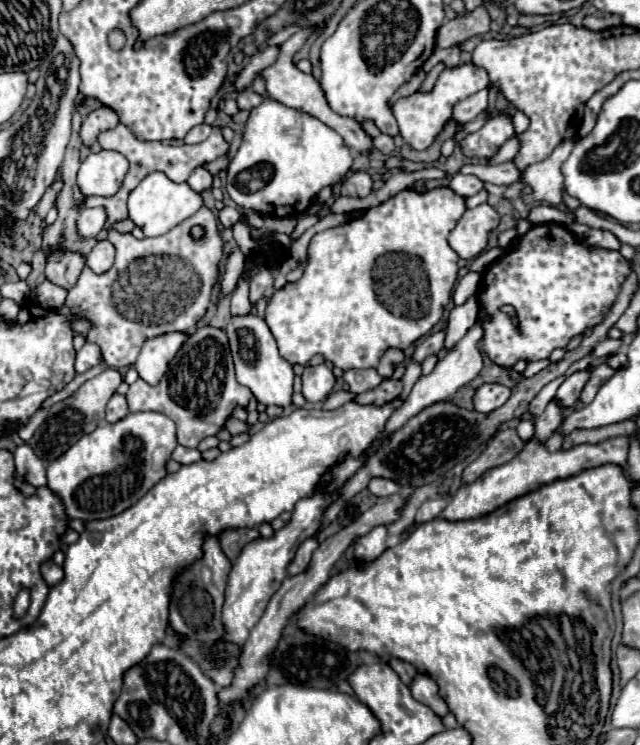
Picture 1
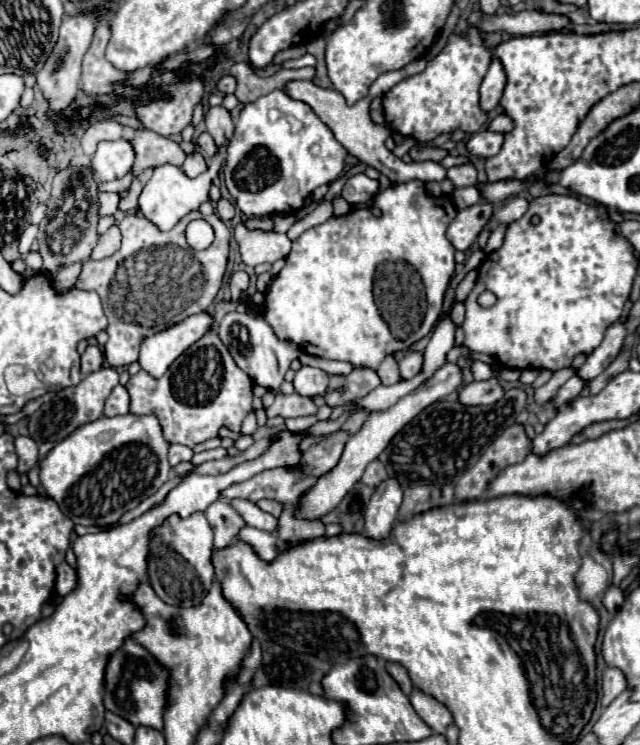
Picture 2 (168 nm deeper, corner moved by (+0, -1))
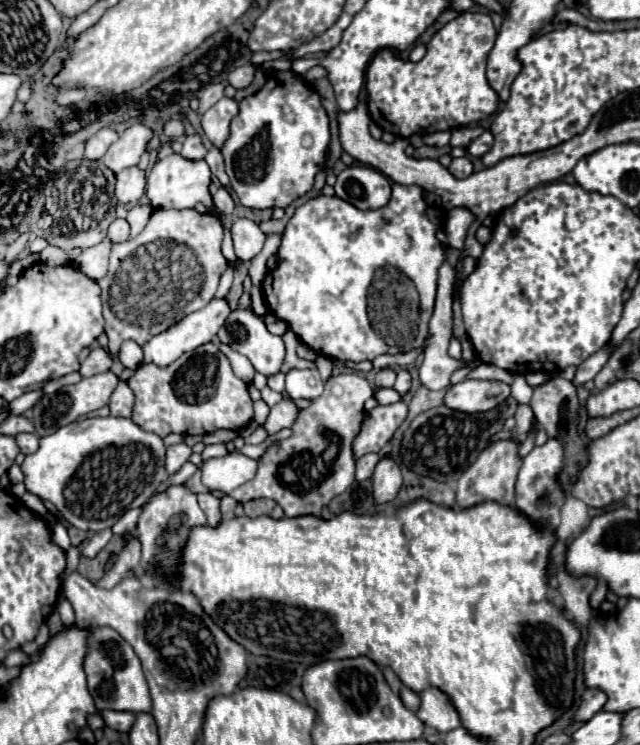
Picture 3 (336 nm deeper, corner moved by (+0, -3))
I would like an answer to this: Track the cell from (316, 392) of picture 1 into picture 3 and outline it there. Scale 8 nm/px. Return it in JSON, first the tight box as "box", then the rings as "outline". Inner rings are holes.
{"box":[285,369,323,399],"outline":[[[291,369],[285,379],[285,391],[291,399],[315,399],[323,393],[323,385],[317,369]]]}

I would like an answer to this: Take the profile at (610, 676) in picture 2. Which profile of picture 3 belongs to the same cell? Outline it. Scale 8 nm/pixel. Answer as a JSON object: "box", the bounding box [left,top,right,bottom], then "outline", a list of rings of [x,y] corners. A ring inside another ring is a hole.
{"box":[577,689,607,723],"outline":[[[587,689],[583,693],[583,701],[577,711],[577,721],[581,721],[581,723],[589,721],[595,713],[599,713],[603,709],[605,703],[607,703],[607,695],[601,689]]]}

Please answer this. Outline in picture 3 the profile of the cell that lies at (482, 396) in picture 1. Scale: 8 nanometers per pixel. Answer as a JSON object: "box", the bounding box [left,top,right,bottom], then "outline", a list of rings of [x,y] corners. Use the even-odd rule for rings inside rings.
{"box":[445,381,511,413],"outline":[[[461,381],[457,385],[451,385],[445,395],[445,405],[463,411],[463,413],[479,413],[489,411],[499,405],[499,393],[501,401],[505,401],[511,393],[509,385],[501,381]]]}

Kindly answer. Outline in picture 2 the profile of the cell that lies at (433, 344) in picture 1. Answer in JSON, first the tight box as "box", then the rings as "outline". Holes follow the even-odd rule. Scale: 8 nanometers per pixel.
{"box":[399,353,423,379],"outline":[[[407,353],[401,361],[399,361],[399,373],[401,379],[411,379],[419,373],[423,365],[423,353]]]}

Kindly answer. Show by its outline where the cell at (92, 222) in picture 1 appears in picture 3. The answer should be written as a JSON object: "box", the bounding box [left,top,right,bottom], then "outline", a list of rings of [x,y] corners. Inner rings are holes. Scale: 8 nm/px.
{"box":[115,167,145,205],"outline":[[[139,167],[123,169],[117,175],[115,197],[121,205],[135,205],[145,193],[145,173]]]}

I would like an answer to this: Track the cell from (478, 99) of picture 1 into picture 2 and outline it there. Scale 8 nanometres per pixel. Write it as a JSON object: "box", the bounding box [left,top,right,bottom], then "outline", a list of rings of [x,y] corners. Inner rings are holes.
{"box":[481,59,507,111],"outline":[[[493,59],[481,85],[481,109],[491,111],[493,107],[499,105],[505,83],[507,83],[507,75],[503,73],[503,65],[499,65],[499,61]]]}

